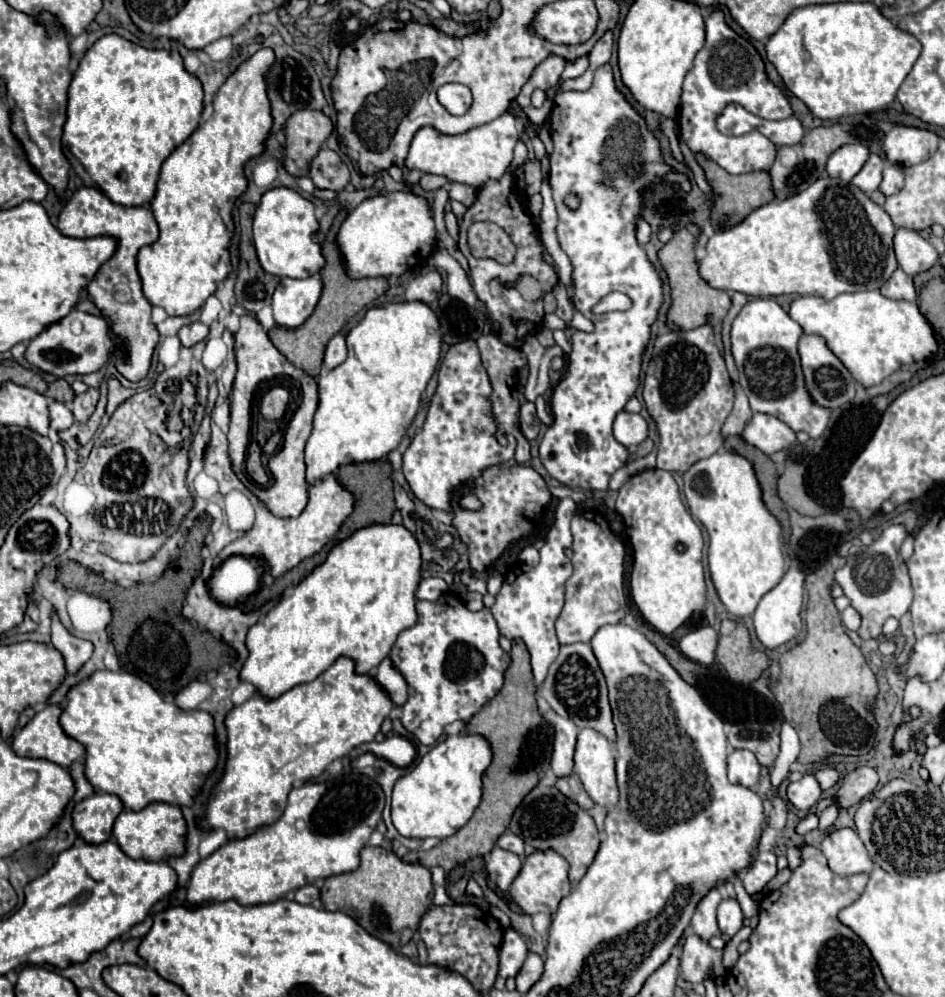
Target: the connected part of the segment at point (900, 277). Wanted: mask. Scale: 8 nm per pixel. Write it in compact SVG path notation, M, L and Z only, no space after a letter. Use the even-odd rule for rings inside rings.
M900 268L890 276L890 280L880 288L880 292L886 298L898 298L898 300L908 300L908 302L916 300L916 290L914 290L912 278L908 274L904 274Z

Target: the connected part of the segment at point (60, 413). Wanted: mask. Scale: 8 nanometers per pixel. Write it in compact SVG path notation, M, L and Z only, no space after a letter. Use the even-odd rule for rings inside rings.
M52 400L50 402L50 428L60 432L60 430L66 430L68 426L72 426L72 422L74 422L74 418L72 418L70 408L62 402Z

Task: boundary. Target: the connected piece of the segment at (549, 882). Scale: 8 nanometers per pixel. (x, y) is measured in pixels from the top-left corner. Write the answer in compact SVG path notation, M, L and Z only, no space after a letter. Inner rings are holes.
M546 850L546 852L534 852L530 856L526 856L522 870L518 874L518 878L512 882L510 886L510 896L512 900L522 908L522 912L526 914L554 914L560 900L564 896L568 896L570 892L570 882L568 882L568 862L554 850Z

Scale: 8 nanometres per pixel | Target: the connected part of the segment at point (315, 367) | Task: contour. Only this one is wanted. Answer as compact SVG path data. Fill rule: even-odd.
M348 210L338 212L338 216L332 222L330 232L326 234L326 240L322 242L322 254L326 258L326 264L324 264L324 270L320 270L320 276L322 276L324 290L322 290L322 296L320 296L320 302L318 302L314 314L298 330L282 330L280 326L276 326L268 332L270 342L280 350L280 354L284 354L288 358L288 362L292 362L296 368L304 370L306 374L310 374L314 378L320 374L324 348L326 348L328 340L342 330L342 326L348 318L352 318L358 310L362 310L364 306L368 306L372 300L376 300L378 296L382 296L388 290L386 278L366 278L366 280L348 278L348 274L342 266L342 260L340 260L338 246L336 246L336 234L338 234L338 228L344 222L346 214L348 214Z

